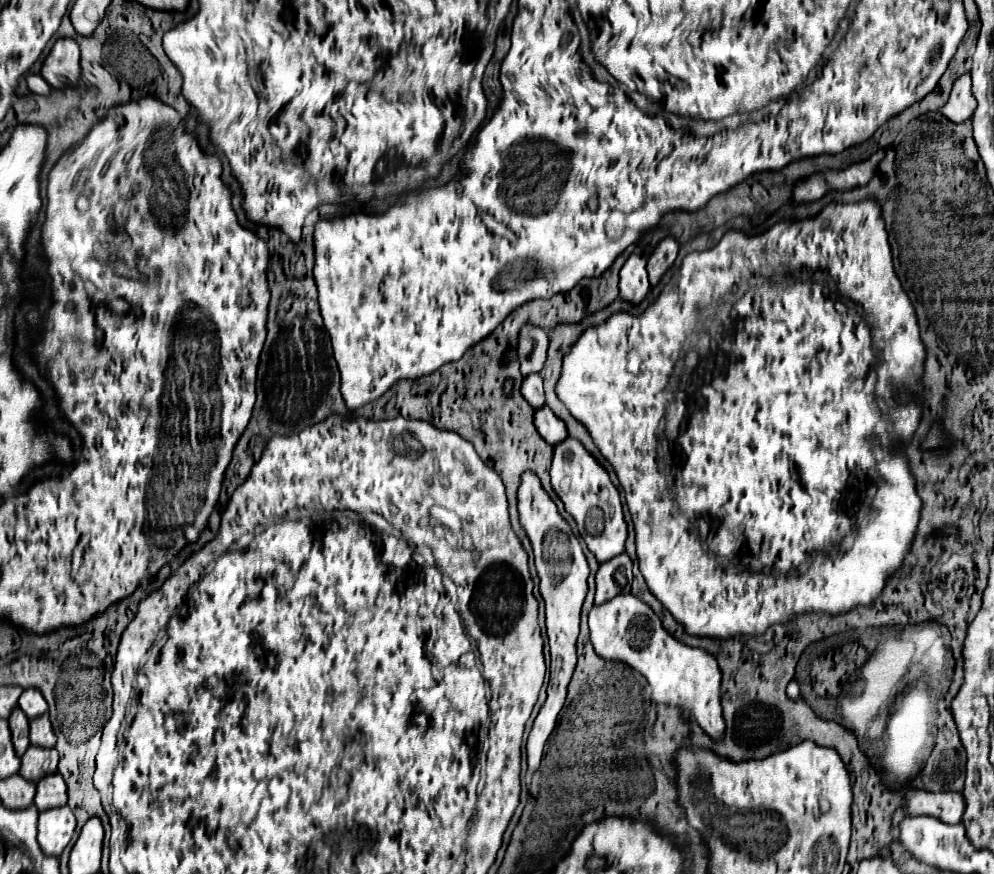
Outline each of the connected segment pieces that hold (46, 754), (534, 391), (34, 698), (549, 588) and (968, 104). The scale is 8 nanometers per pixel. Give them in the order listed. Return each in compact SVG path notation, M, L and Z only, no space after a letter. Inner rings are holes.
M30 745L26 753L22 755L22 767L20 775L28 781L40 781L40 777L48 773L56 773L58 765L58 753L56 749L44 749L44 747L34 747Z
M530 375L524 379L522 383L522 395L524 399L534 407L540 409L546 405L546 397L544 397L544 389L542 389L542 377L540 375Z
M26 689L20 699L18 699L18 707L26 713L26 717L34 719L34 717L40 717L48 711L48 703L46 699L42 697L42 693L38 689Z
M524 473L522 475L522 485L518 491L518 513L520 513L520 523L526 529L532 549L534 549L534 559L536 559L536 571L540 575L540 593L546 603L546 631L548 631L548 643L550 643L550 681L548 681L548 699L542 705L528 743L528 771L534 773L538 769L544 745L554 731L556 717L560 709L564 707L566 699L566 687L572 679L574 667L576 667L576 637L578 637L578 625L580 625L580 613L582 613L582 603L588 593L588 563L582 553L582 547L578 539L574 537L570 525L560 517L554 501L548 497L548 493L542 489L538 477L534 473Z
M962 75L960 79L956 79L954 87L952 87L952 93L950 93L950 99L946 101L946 105L940 109L940 113L952 121L952 123L964 123L966 119L972 117L974 109L976 109L976 101L970 93L970 87L972 87L972 81L970 81L970 75Z

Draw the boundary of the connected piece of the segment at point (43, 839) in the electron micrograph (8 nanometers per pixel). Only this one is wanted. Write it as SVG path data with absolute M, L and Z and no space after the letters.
M66 805L40 811L38 843L44 851L44 855L60 857L60 853L72 839L74 827L76 827L76 817L74 817L72 809L68 809Z

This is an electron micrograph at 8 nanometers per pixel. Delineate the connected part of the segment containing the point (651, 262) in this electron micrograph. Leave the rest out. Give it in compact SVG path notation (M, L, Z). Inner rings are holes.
M666 237L664 241L660 241L656 251L648 257L646 271L648 271L650 287L656 287L656 283L662 279L662 275L672 267L672 263L678 255L678 249L680 249L680 245L674 241L674 237Z

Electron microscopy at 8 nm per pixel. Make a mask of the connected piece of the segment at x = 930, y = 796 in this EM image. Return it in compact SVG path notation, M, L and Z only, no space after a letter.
M914 791L906 793L906 815L930 815L944 823L960 823L964 813L964 797L962 793L930 793L930 791Z

